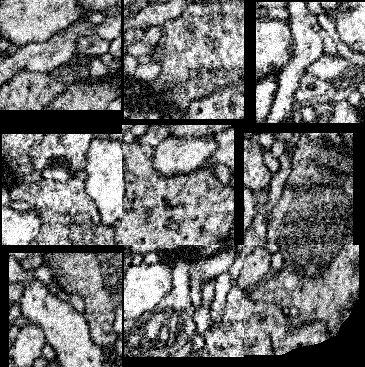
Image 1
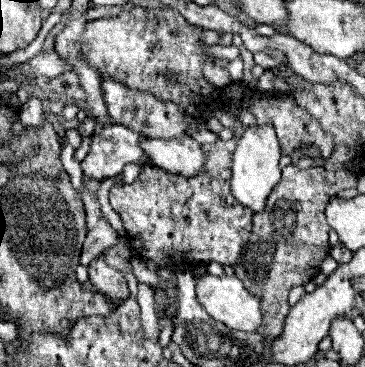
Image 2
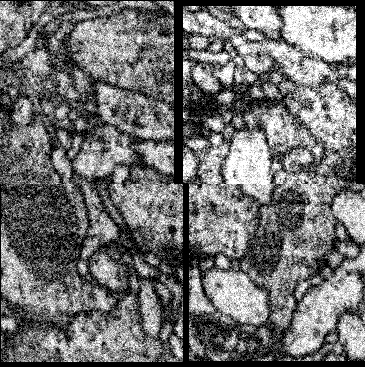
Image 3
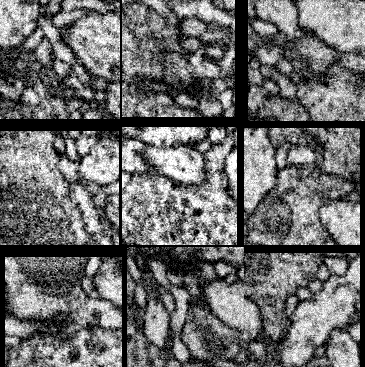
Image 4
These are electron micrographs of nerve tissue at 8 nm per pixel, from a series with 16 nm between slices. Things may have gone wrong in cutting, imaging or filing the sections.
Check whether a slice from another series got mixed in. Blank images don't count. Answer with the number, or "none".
none

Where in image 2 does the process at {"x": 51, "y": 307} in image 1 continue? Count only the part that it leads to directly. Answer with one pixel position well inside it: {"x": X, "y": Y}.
{"x": 309, "y": 323}

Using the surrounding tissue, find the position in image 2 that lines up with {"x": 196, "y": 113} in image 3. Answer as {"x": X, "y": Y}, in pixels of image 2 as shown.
{"x": 205, "y": 107}

